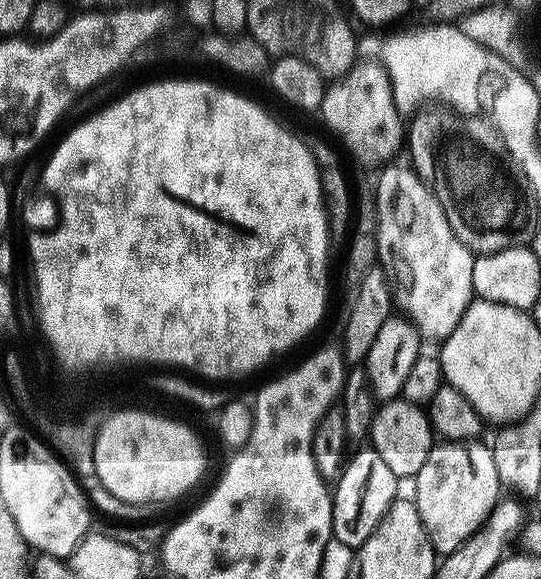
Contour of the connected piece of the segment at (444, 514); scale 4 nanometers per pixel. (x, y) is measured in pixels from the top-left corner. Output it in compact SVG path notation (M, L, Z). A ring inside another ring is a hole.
M478 440L443 441L431 450L428 460L424 460L424 468L420 468L416 475L412 501L418 507L420 520L428 532L428 540L434 545L435 555L456 552L460 544L464 544L485 524L500 500L494 452L489 445L482 444Z

